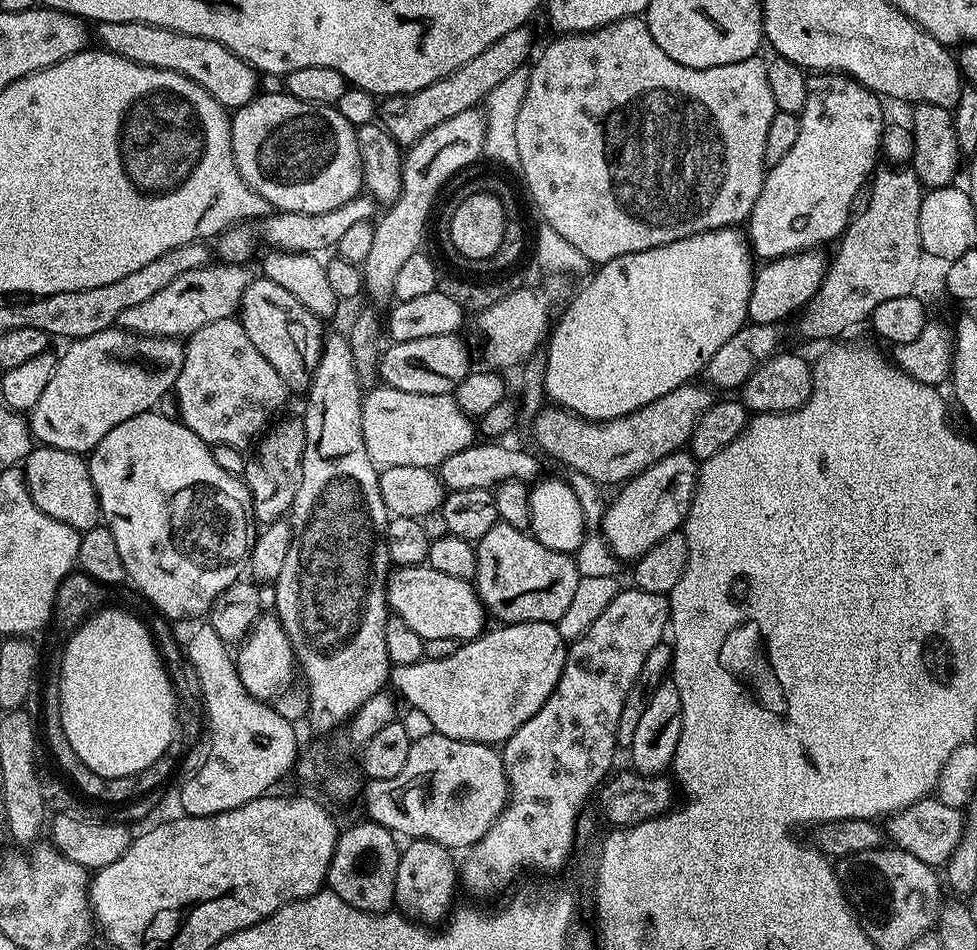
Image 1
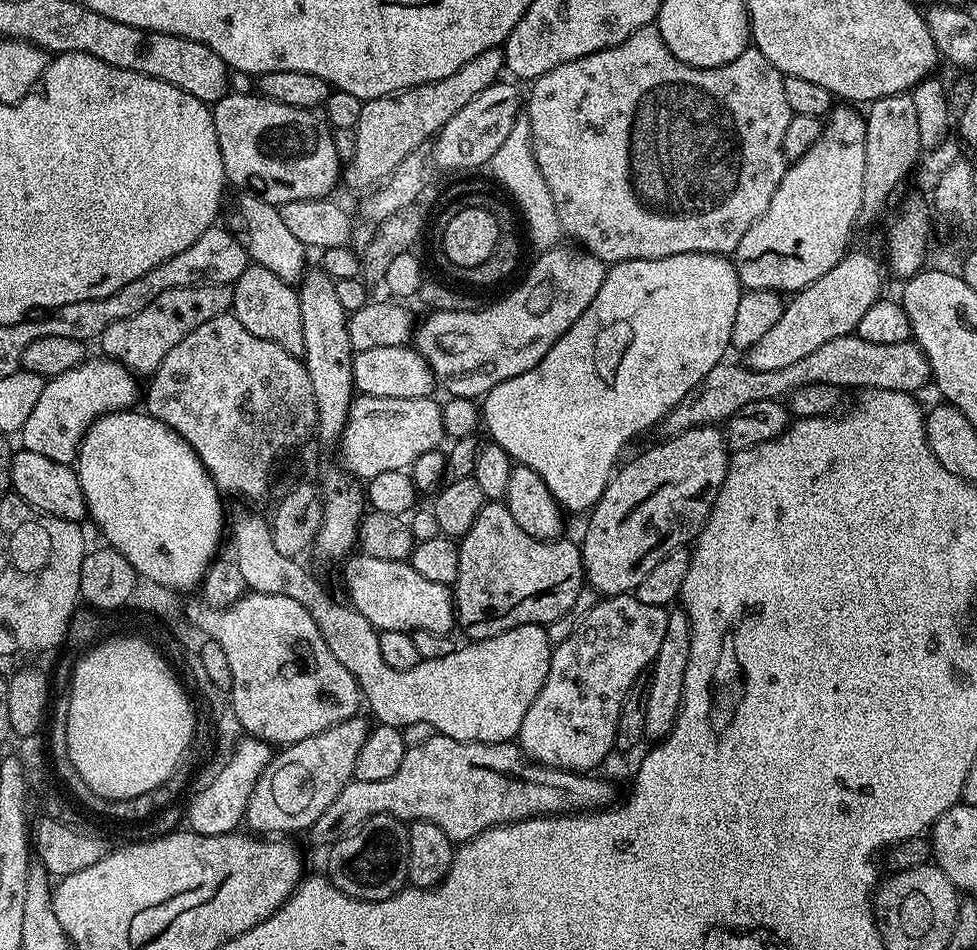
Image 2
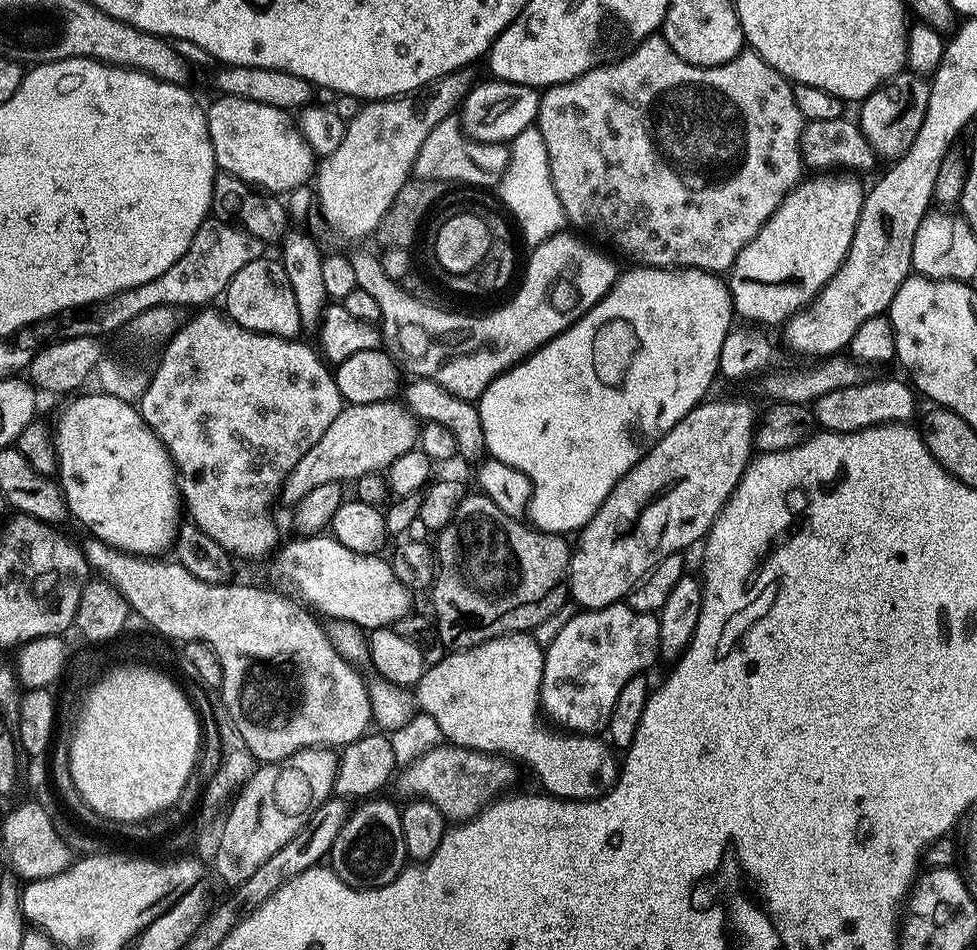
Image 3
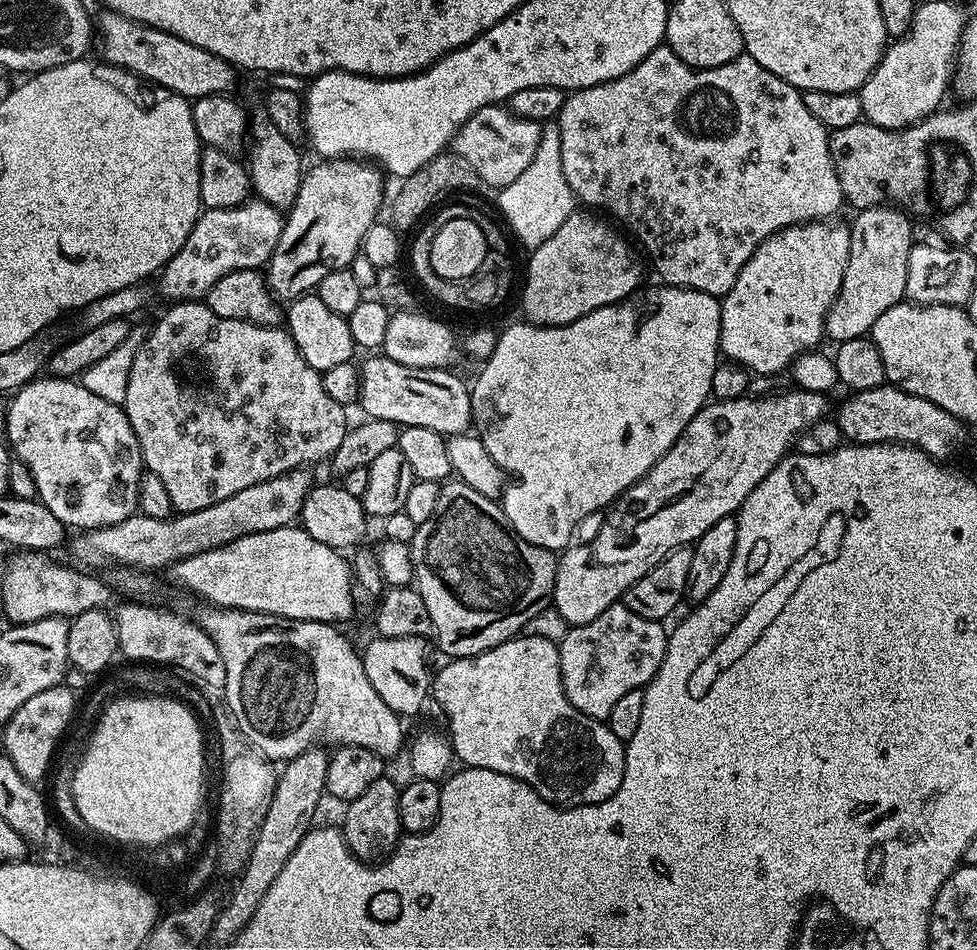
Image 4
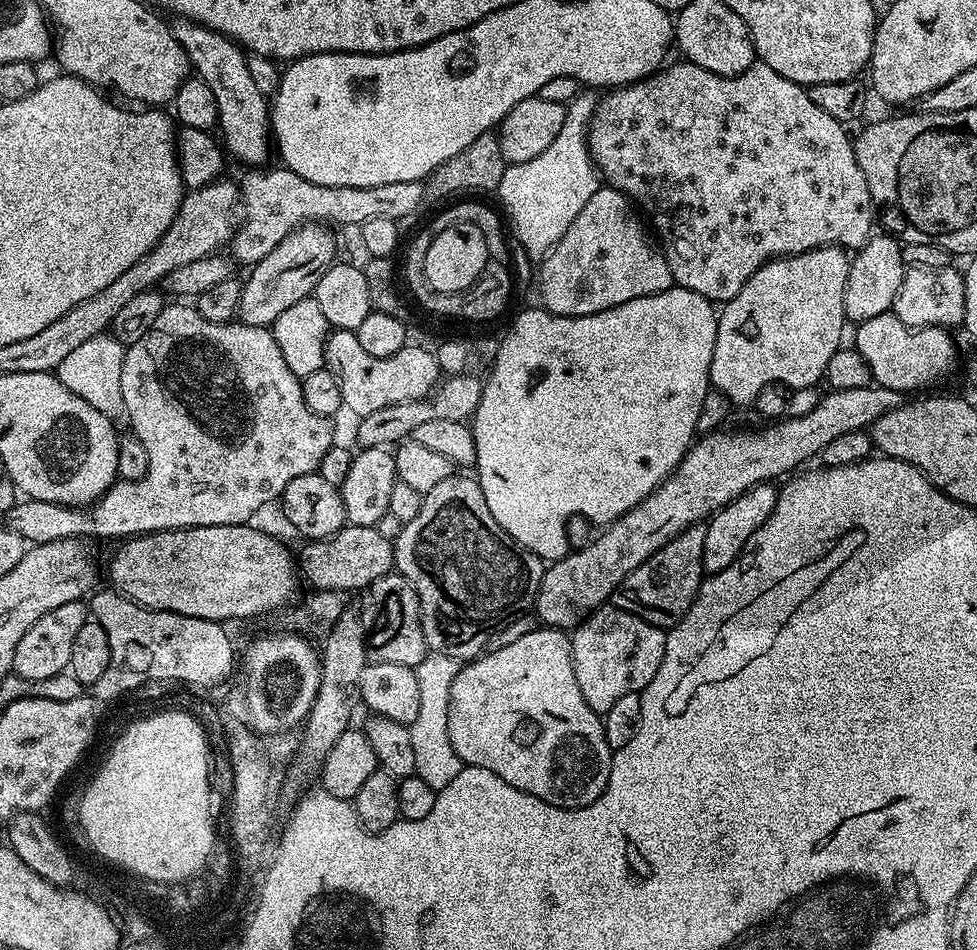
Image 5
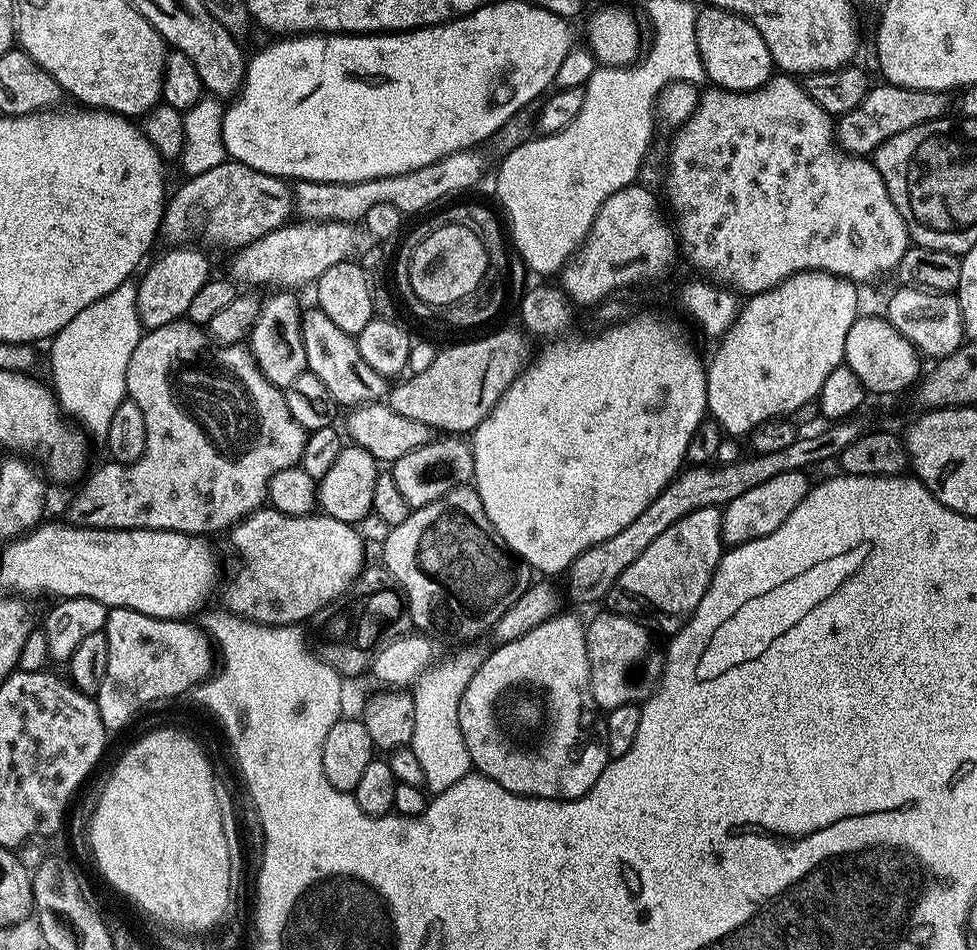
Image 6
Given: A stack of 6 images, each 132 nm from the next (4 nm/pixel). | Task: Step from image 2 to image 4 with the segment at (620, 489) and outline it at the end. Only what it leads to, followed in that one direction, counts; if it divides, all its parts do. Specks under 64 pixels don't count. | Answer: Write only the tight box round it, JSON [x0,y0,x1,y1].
[551,386,829,626]

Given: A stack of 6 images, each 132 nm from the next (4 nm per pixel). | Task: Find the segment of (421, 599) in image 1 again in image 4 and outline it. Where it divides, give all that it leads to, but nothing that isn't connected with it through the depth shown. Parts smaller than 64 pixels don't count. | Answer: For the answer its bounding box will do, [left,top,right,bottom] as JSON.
[174,526,354,624]

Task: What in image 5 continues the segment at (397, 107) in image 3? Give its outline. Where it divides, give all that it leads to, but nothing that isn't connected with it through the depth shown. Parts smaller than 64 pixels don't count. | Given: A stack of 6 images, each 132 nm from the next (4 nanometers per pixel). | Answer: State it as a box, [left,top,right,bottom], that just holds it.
[239,222,337,328]

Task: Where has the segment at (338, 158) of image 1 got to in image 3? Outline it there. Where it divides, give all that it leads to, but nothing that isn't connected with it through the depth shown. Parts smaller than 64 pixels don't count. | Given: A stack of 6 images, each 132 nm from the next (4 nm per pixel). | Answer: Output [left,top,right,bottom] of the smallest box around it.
[207,95,314,194]

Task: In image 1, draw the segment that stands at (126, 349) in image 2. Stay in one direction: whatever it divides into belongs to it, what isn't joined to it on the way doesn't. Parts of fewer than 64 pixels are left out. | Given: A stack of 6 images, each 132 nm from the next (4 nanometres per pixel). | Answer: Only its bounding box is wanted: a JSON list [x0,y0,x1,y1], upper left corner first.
[116,264,254,338]

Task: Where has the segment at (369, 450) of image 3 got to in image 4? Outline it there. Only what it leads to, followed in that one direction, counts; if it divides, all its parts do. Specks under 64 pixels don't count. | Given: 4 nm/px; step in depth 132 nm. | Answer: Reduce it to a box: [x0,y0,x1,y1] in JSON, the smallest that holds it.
[72,468,314,570]

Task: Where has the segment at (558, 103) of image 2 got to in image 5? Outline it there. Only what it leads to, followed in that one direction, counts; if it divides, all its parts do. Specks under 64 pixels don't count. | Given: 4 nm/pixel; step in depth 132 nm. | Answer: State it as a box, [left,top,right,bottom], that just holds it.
[588,62,874,302]

